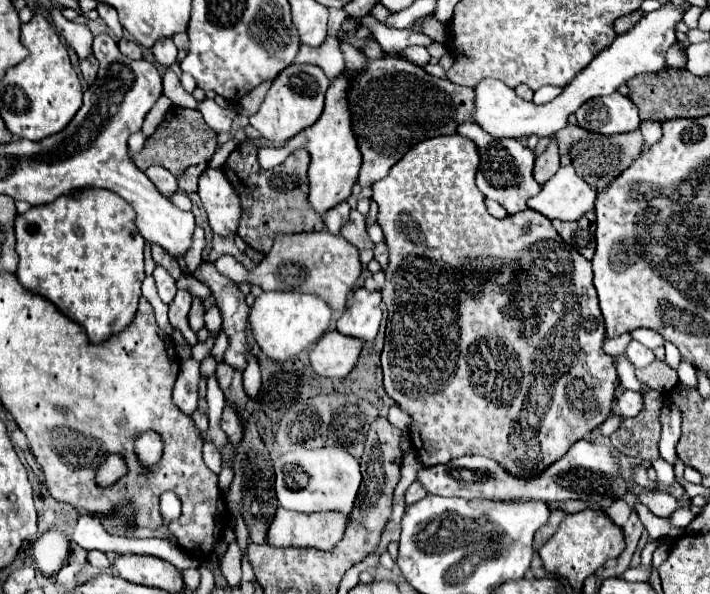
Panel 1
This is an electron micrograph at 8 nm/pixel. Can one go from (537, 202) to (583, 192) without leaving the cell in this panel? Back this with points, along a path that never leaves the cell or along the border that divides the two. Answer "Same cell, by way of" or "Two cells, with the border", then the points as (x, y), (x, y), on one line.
Same cell, by way of (580, 202)

